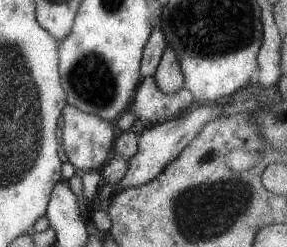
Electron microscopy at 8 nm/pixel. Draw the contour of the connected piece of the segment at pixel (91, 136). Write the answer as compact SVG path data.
M68 104L62 108L61 116L59 145L65 151L67 161L79 174L92 170L100 172L100 169L104 167L104 159L108 157L108 151L113 149L113 141L116 137L112 126L114 121L100 119Z

